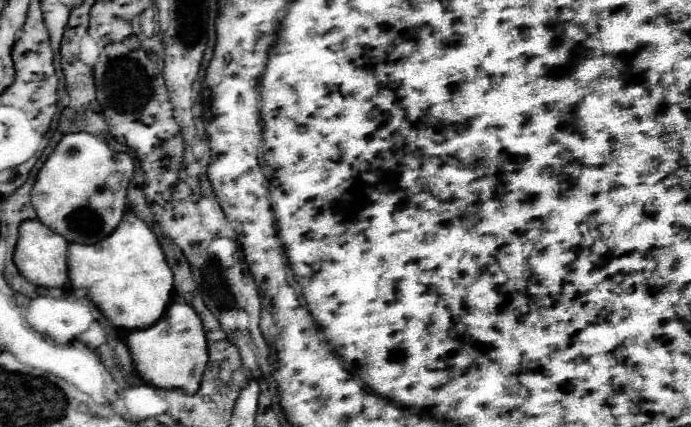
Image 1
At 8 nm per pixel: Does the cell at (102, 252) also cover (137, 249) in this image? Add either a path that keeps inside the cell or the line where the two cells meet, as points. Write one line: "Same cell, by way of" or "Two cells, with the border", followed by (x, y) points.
Same cell, by way of (117, 258)

